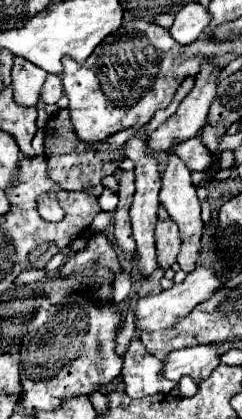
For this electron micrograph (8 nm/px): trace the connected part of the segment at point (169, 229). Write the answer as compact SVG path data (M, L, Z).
M168 217L168 221L158 221L156 225L156 253L158 253L158 265L162 269L168 269L180 251L180 233L176 229L176 223Z

